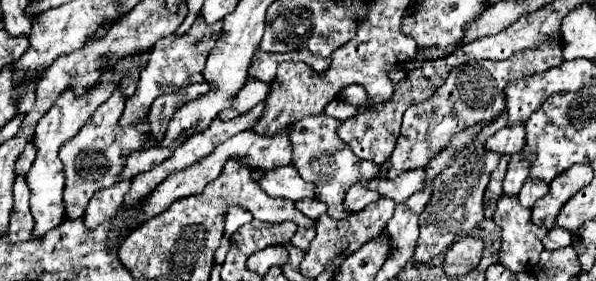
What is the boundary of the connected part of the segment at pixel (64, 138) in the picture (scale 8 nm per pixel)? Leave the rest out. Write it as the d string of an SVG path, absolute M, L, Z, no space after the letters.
M112 68L104 70L100 80L84 94L84 96L74 96L72 90L66 90L56 104L50 108L50 112L38 122L36 126L36 134L34 134L34 146L36 146L36 160L30 168L30 172L26 174L28 178L28 186L32 192L30 198L30 210L34 216L34 228L32 228L32 238L40 240L48 230L56 228L62 218L64 218L64 200L62 200L62 192L64 192L64 168L62 168L62 160L58 158L60 148L78 134L78 130L84 126L84 122L92 116L92 112L112 96L112 92L116 90L116 72Z

